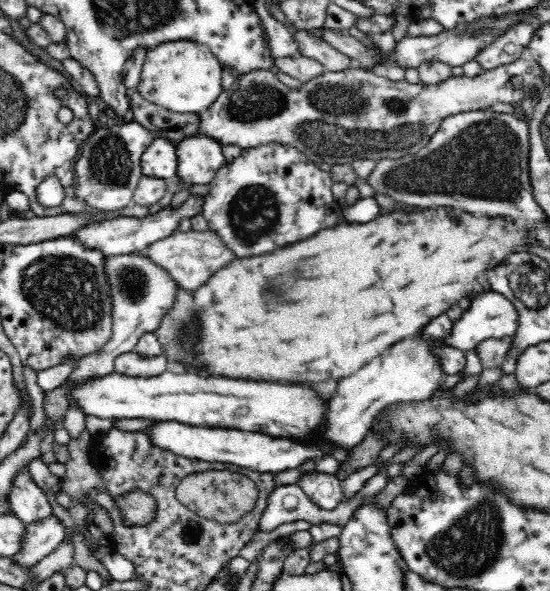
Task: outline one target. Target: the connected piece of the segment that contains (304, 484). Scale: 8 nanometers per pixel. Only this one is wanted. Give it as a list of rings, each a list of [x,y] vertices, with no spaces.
[[[315,471],[315,473],[301,477],[301,481],[297,484],[321,509],[335,509],[335,507],[339,507],[341,501],[344,501],[344,486],[342,480],[335,474]]]

